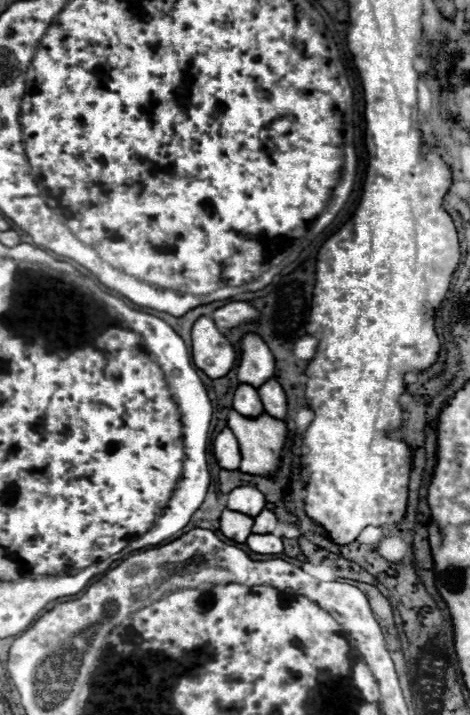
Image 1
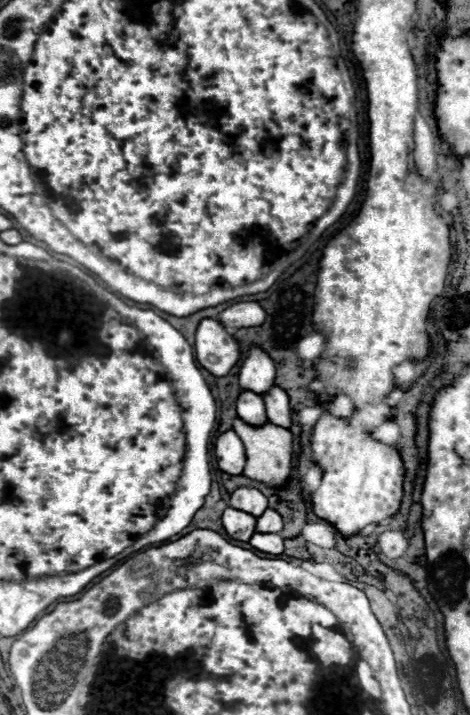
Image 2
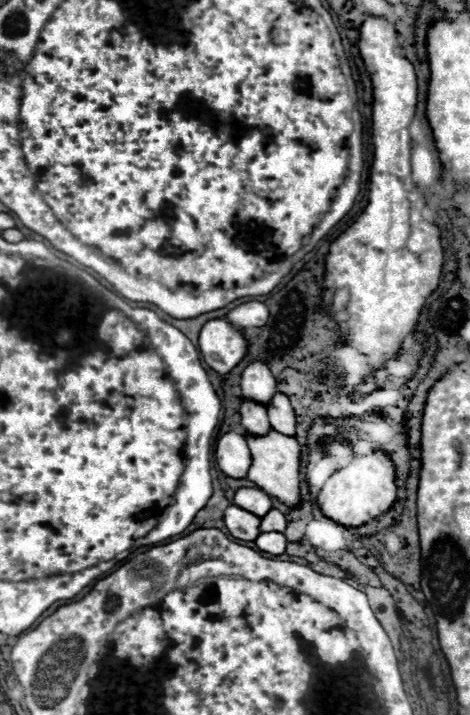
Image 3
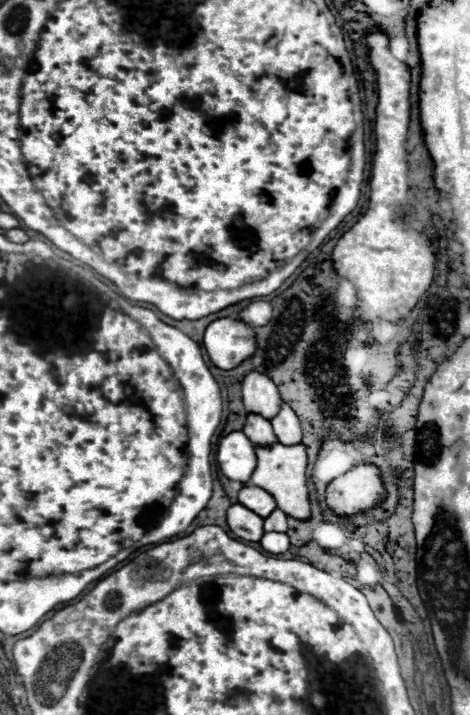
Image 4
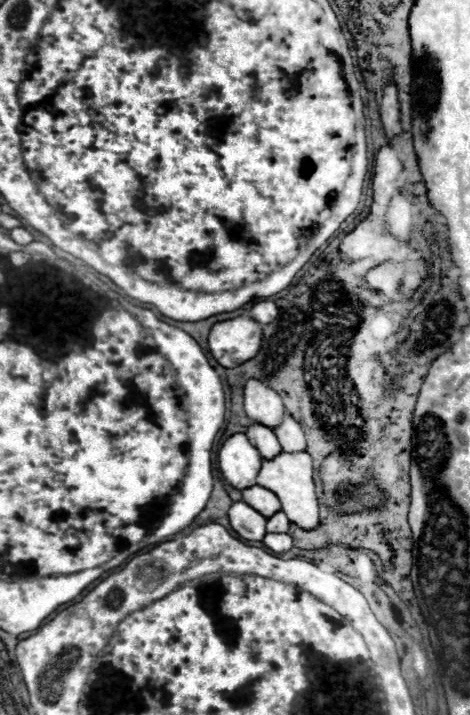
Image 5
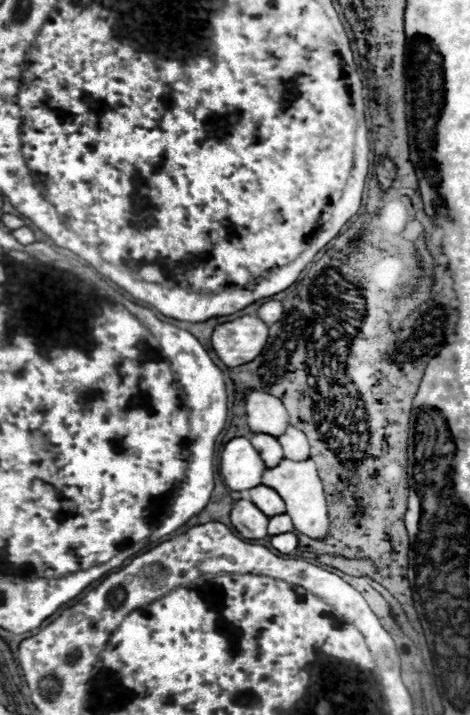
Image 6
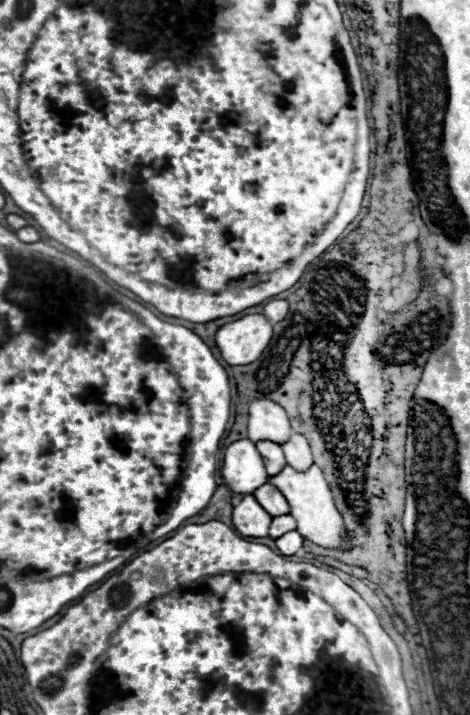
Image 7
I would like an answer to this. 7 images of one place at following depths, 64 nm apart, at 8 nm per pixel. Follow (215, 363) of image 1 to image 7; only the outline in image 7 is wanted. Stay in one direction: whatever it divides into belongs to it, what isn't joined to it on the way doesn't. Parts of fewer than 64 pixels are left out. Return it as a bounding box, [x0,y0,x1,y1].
[214,314,272,366]

